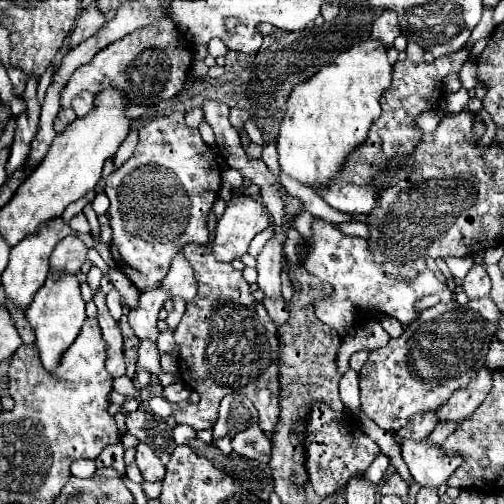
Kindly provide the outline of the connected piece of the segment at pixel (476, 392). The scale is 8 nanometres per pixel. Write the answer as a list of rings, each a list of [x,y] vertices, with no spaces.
[[[482,369],[478,373],[478,377],[474,377],[474,381],[470,381],[470,385],[462,391],[456,391],[450,401],[446,405],[442,405],[436,413],[438,423],[444,421],[454,421],[460,423],[466,417],[470,417],[474,413],[474,409],[484,401],[484,397],[488,395],[492,387],[492,377],[490,377],[490,369]]]

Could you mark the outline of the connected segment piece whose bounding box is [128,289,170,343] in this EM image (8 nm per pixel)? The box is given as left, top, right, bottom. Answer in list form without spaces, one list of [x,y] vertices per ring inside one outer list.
[[[152,289],[146,293],[140,293],[138,307],[128,313],[128,323],[134,329],[136,337],[140,341],[156,341],[160,331],[158,331],[158,313],[164,307],[164,301],[170,299],[162,289]]]

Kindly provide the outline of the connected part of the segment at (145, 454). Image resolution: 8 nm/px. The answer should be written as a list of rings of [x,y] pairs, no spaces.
[[[138,443],[136,447],[136,465],[144,477],[144,481],[160,481],[164,477],[164,465],[160,463],[160,459],[154,455],[154,451],[148,445]]]

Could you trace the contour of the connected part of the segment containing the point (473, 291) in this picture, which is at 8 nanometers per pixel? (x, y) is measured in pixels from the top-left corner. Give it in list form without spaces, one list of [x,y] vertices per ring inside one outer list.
[[[474,265],[468,275],[462,281],[462,291],[470,297],[484,297],[486,293],[490,293],[490,277],[486,273],[486,269],[482,265]]]

